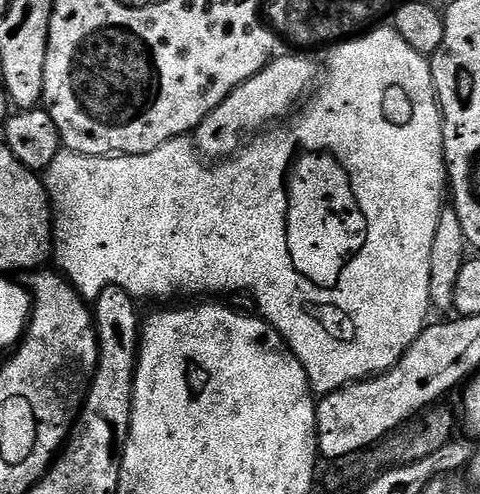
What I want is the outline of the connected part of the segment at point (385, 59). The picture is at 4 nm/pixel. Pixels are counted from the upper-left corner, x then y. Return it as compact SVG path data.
M392 27L376 29L377 28L374 28L372 31L366 32L364 35L346 39L328 50L329 74L326 75L325 82L323 82L324 77L320 82L320 85L322 84L321 90L319 90L319 85L316 92L312 94L311 100L308 102L308 105L310 104L309 110L306 111L305 117L299 118L297 125L291 126L290 129L277 127L272 131L266 132L264 134L264 137L266 136L265 146L263 146L262 149L242 148L236 155L222 160L220 163L210 164L213 165L210 169L204 165L206 162L203 160L202 154L198 153L196 144L194 144L188 136L171 139L167 143L155 147L155 151L151 151L147 155L92 157L91 155L70 153L68 151L57 153L48 169L44 170L43 180L45 182L45 189L49 193L49 204L53 214L53 248L51 253L55 261L57 257L58 266L56 265L56 268L59 270L61 276L68 279L70 283L76 287L78 295L85 298L86 302L89 303L96 301L97 296L103 291L103 287L107 287L108 285L123 287L134 299L141 303L144 303L144 301L169 301L172 297L177 296L193 297L196 293L237 293L240 289L246 289L247 292L253 293L253 301L257 304L258 309L256 309L256 312L273 326L273 330L289 344L290 351L297 356L299 363L303 363L303 367L307 371L309 386L313 388L314 394L317 395L334 393L336 389L342 389L343 386L349 385L353 381L363 381L367 377L376 377L377 374L385 373L391 367L395 367L395 363L399 359L403 359L403 355L409 350L411 343L415 343L415 339L422 333L427 322L430 320L431 243L435 243L435 227L439 227L441 210L447 201L447 174L445 172L445 148L443 147L441 106L437 104L437 92L433 86L433 76L431 75L431 67L429 66L430 58L424 53L415 51L415 47L411 47L411 43L404 41L404 39L397 34L396 29Z

